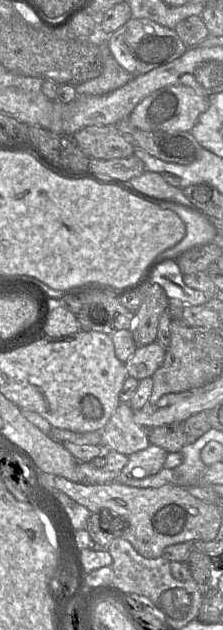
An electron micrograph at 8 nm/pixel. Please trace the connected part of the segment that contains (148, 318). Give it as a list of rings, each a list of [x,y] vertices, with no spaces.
[[[151,281],[138,293],[141,303],[135,312],[136,321],[132,328],[132,336],[137,347],[156,341],[160,317],[168,311],[170,304],[170,299],[162,287]]]

